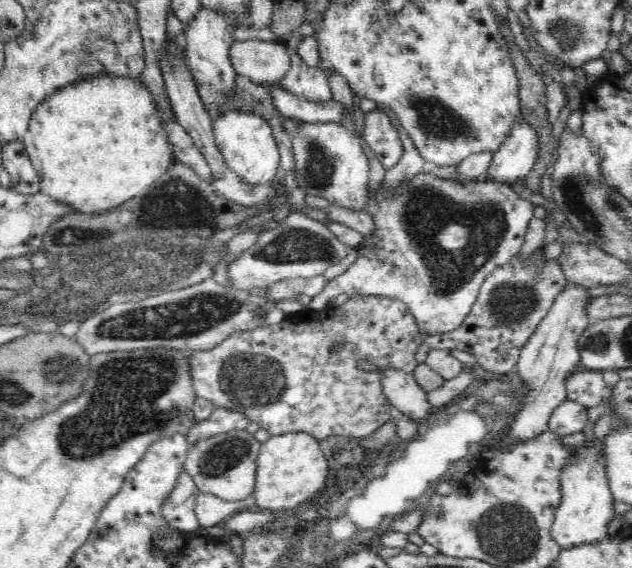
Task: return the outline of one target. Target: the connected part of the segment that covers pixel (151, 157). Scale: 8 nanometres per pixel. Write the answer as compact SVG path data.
M100 75L61 87L33 111L22 140L40 178L40 192L80 213L105 213L120 207L150 187L171 164L176 164L157 105L150 90L136 77Z

